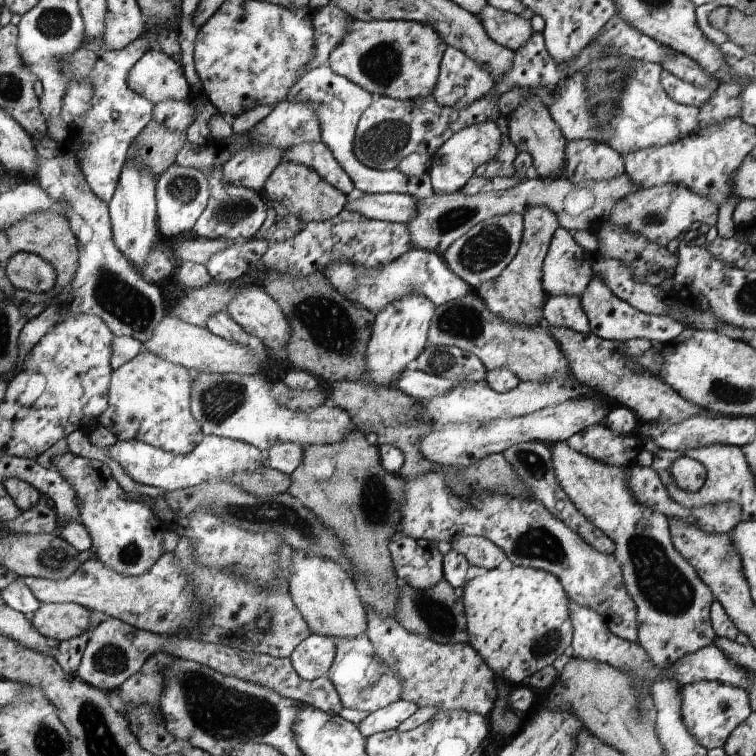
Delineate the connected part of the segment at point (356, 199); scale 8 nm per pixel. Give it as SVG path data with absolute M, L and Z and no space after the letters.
M352 193L345 206L368 219L378 219L407 225L416 216L416 198L406 193Z

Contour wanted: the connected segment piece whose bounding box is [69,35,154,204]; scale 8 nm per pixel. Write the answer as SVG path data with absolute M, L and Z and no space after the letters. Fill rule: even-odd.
M144 35L130 41L121 49L100 54L99 60L89 75L93 84L93 104L85 115L85 124L76 131L70 130L69 142L76 150L76 158L91 189L107 204L113 197L126 151L135 137L153 119L154 104L136 94L127 83L130 69L150 49ZM82 135L86 140L80 141Z

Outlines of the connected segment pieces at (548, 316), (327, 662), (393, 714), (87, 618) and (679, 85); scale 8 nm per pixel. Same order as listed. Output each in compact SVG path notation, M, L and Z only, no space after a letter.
M578 295L548 296L542 314L548 326L569 328L585 335L591 332L590 322Z
M311 633L291 654L291 663L300 678L312 682L326 677L334 664L334 639Z
M400 698L391 705L370 713L357 727L362 736L367 739L373 734L396 729L399 724L402 724L410 716L417 714L420 710L417 704Z
M41 603L38 610L30 616L32 626L43 636L57 641L67 641L94 630L102 620L96 620L88 607L78 603Z
M663 69L659 76L660 84L666 91L666 94L677 103L686 106L699 107L711 97L714 91L707 91L706 89L699 89L693 84L680 80L674 76L670 71Z

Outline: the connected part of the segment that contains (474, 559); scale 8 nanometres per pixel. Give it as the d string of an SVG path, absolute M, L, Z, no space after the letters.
M456 536L450 540L450 543L452 549L466 557L470 566L487 568L488 571L500 566L507 557L503 549L485 536Z

